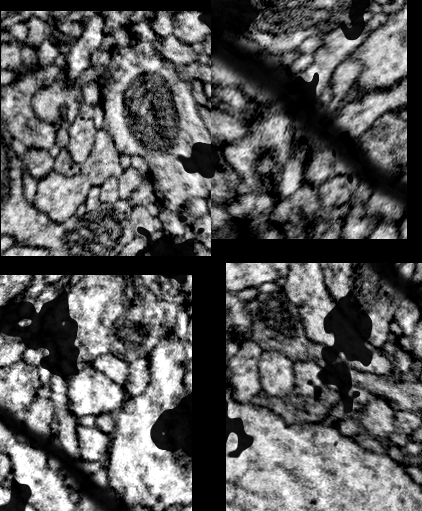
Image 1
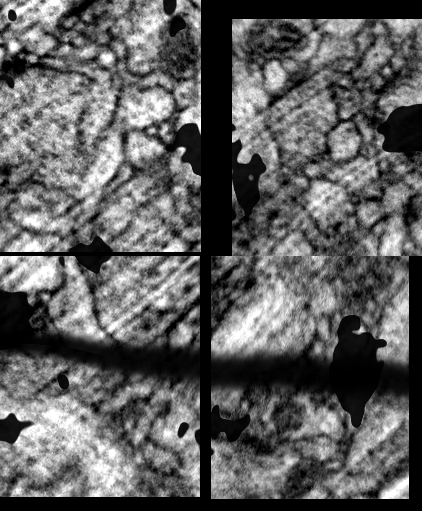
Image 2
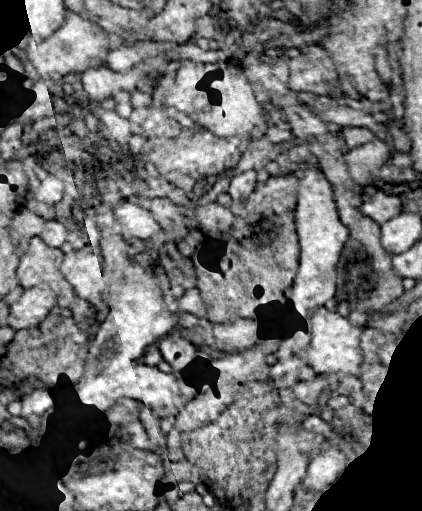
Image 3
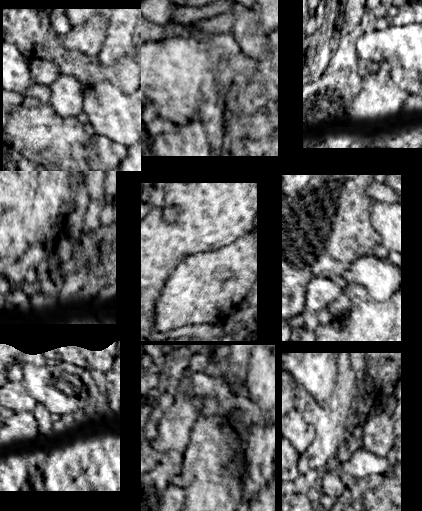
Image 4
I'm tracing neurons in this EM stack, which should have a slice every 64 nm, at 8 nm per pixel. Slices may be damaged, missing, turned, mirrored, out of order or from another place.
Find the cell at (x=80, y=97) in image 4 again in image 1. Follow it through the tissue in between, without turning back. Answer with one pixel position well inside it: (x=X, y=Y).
(x=140, y=220)

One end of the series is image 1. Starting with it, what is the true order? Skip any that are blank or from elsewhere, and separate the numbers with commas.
1, 3, 2, 4

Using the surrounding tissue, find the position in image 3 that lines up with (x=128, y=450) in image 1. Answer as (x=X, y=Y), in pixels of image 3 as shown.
(x=148, y=325)

